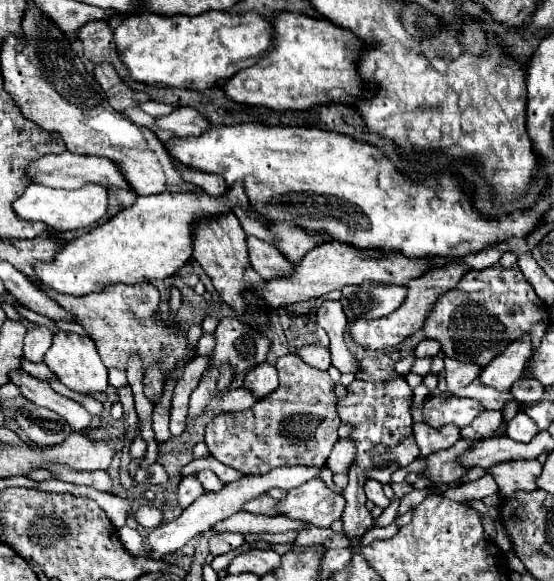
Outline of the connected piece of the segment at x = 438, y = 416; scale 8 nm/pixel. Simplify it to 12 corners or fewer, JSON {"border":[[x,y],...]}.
{"border":[[474,399],[424,403],[424,423],[466,427],[484,407]]}

